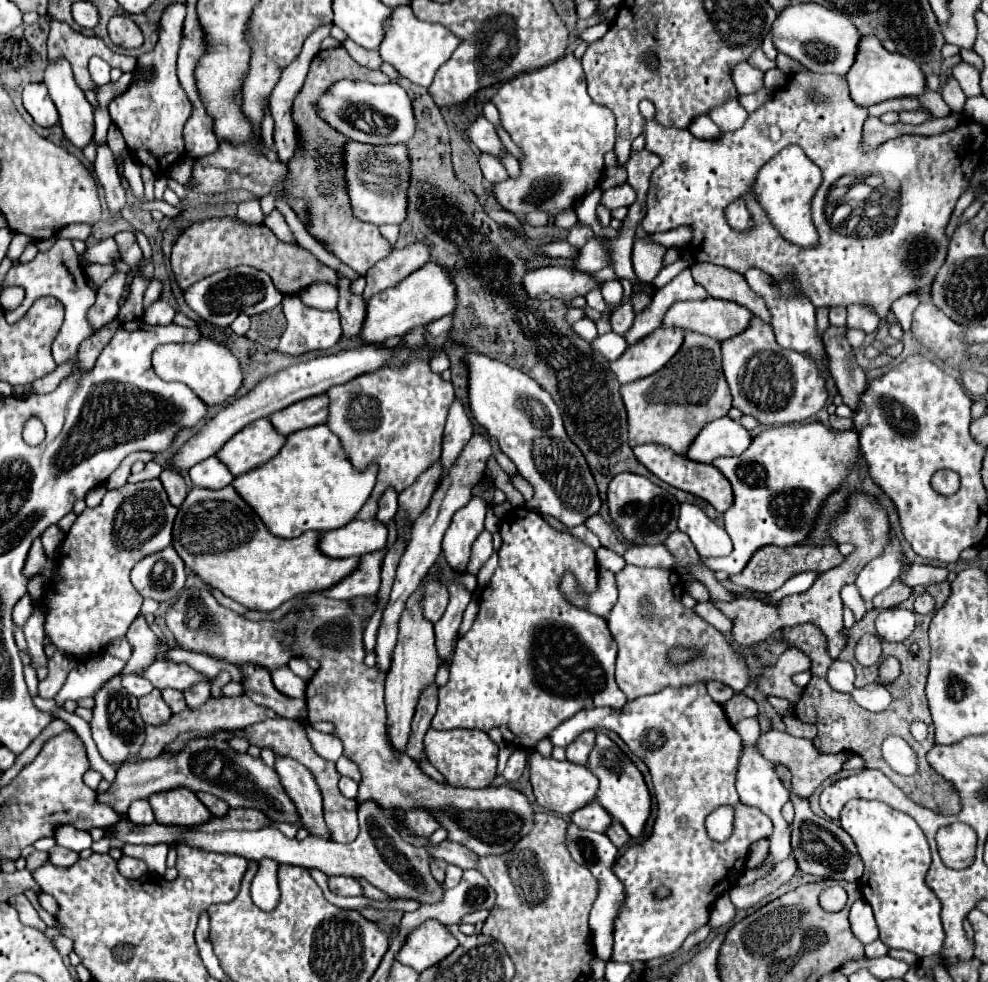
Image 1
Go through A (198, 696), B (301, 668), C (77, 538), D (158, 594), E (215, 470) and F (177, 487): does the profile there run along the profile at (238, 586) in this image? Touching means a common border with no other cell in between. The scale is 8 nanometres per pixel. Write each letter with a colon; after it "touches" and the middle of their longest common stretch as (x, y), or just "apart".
A: apart
B: apart
C: touches (172, 526)
D: touches (180, 557)
E: touches (212, 489)
F: touches (184, 499)

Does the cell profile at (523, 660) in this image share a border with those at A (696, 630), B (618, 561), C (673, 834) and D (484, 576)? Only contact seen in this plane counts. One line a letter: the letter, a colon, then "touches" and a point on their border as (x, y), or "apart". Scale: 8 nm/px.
A: touches (615, 660)
B: touches (596, 559)
C: touches (585, 709)
D: touches (494, 570)

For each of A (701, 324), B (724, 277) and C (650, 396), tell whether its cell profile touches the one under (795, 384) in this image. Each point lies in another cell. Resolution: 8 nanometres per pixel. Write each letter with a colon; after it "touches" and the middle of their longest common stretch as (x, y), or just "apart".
A: touches (740, 332)
B: touches (762, 319)
C: touches (724, 374)

